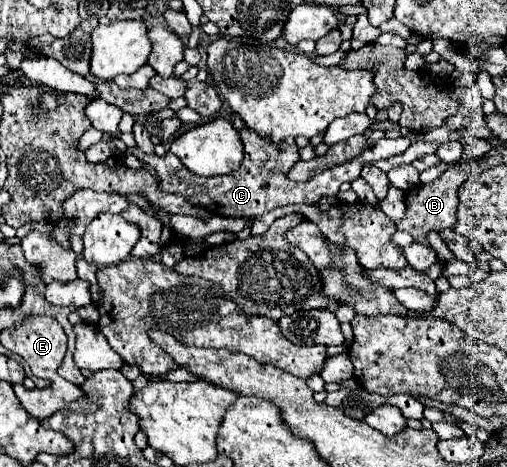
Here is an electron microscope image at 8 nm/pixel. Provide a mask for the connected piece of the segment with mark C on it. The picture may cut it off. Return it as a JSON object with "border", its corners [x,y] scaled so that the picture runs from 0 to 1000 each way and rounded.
{"border":[[[475,253],[460,257],[464,278],[471,283],[479,313],[483,313],[483,338],[475,347],[475,355],[444,377],[420,377],[420,381],[396,381],[385,373],[373,373],[373,364],[353,347],[353,338],[337,325],[329,325],[325,334],[290,334],[282,338],[310,373],[314,385],[314,407],[325,415],[349,415],[361,420],[373,437],[404,445],[416,463],[448,463],[448,467],[487,467],[487,463],[515,463],[546,441],[570,441],[570,437],[621,437],[633,420],[665,420],[669,398],[677,390],[696,390],[700,381],[708,381],[712,360],[724,351],[736,351],[744,343],[759,343],[771,338],[779,330],[799,325],[811,308],[791,291],[783,300],[767,300],[755,296],[748,300],[736,317],[724,317],[708,338],[696,338],[680,351],[657,355],[653,364],[637,364],[625,377],[609,381],[606,390],[582,390],[566,381],[566,368],[578,360],[578,351],[586,351],[590,338],[590,317],[582,308],[578,296],[566,296],[562,304],[531,304],[531,296],[511,291],[503,278],[491,278]]]}

